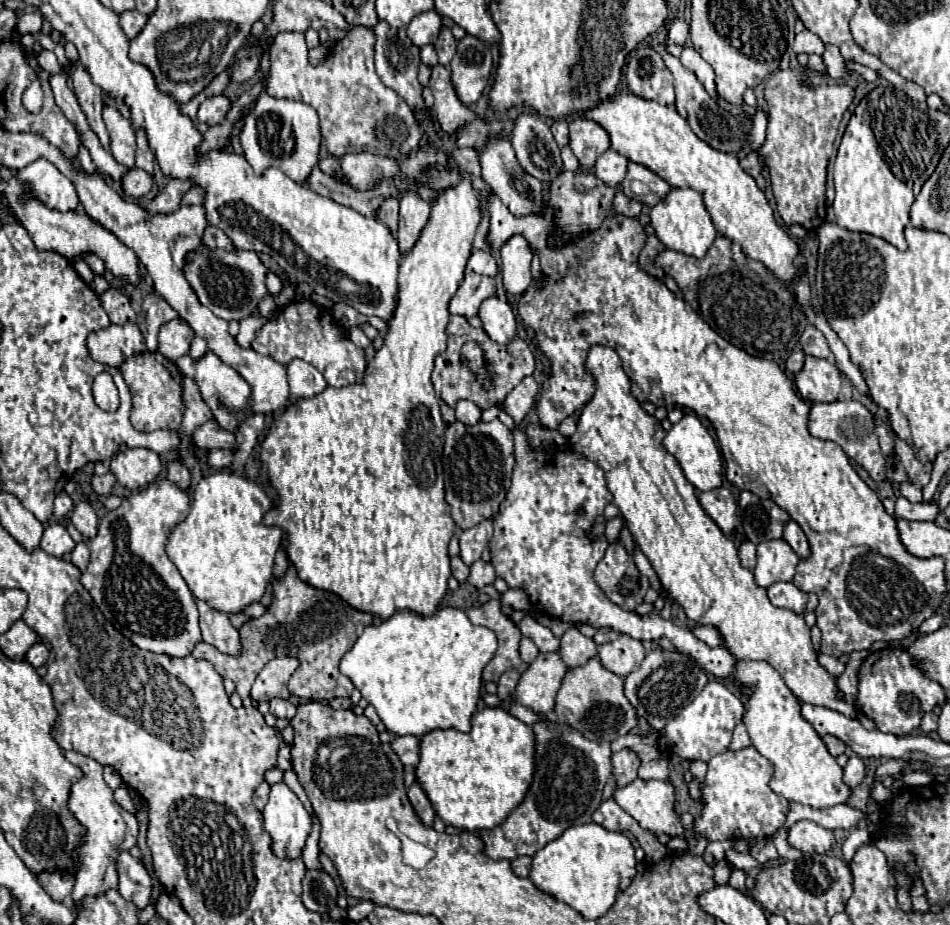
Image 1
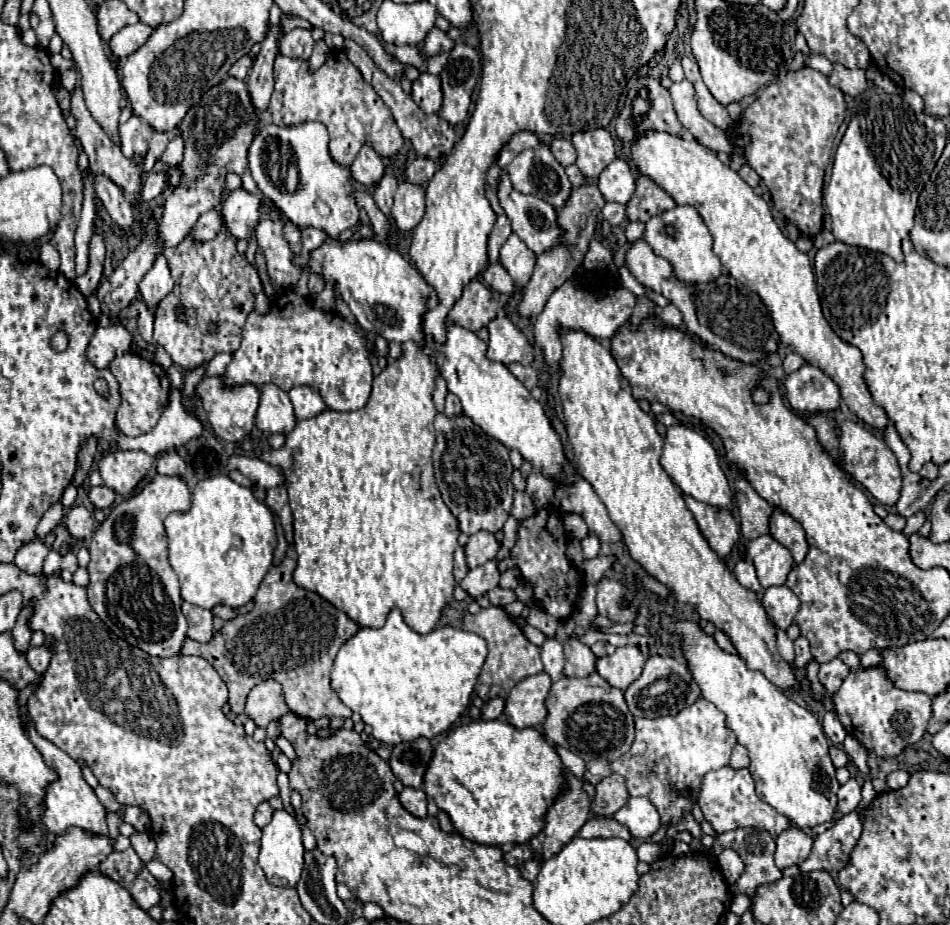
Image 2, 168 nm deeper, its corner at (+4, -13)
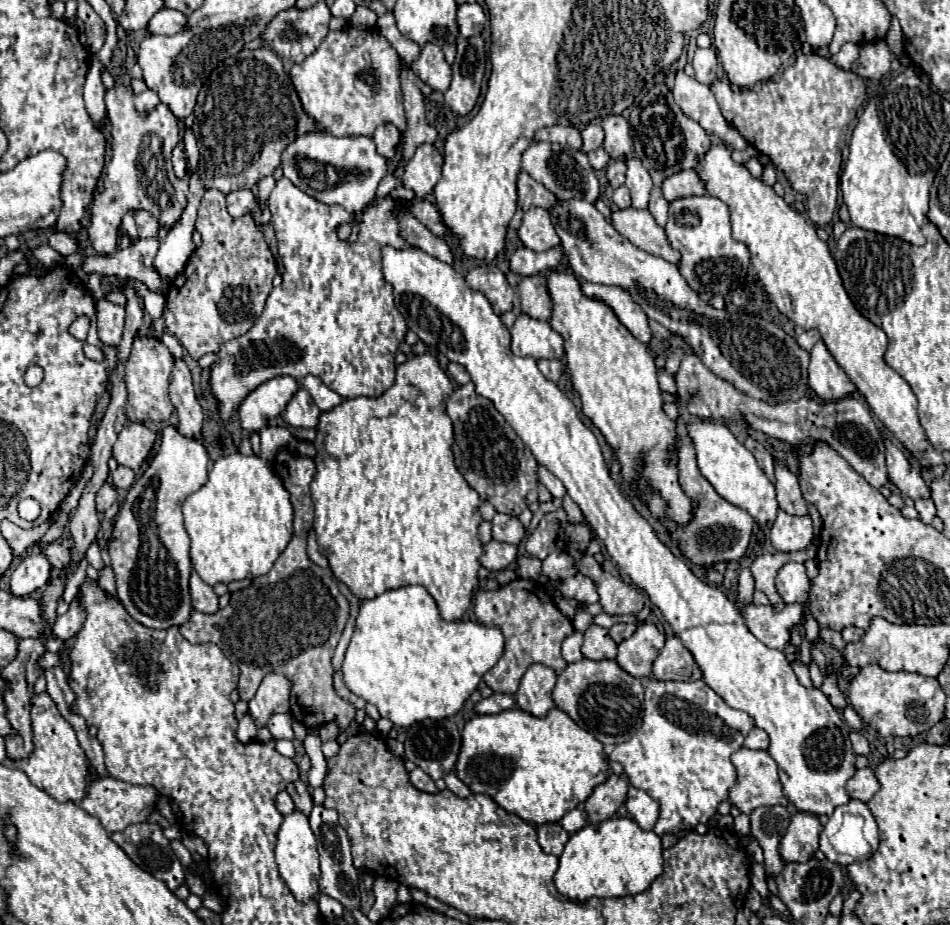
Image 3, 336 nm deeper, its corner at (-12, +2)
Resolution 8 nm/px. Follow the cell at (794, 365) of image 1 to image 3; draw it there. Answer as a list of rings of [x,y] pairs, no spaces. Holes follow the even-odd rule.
[[[806,330],[806,332],[802,332],[800,336],[796,336],[796,340],[798,340],[800,348],[810,350],[810,348],[820,340],[820,332],[818,332],[818,330]]]

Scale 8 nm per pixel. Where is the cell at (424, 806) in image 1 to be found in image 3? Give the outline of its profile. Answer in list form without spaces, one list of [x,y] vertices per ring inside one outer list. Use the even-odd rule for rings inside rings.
[[[414,768],[414,770],[410,772],[410,782],[412,782],[418,790],[422,790],[422,792],[430,792],[430,794],[436,794],[436,792],[438,792],[434,780],[432,780],[424,770],[420,770],[420,768]]]

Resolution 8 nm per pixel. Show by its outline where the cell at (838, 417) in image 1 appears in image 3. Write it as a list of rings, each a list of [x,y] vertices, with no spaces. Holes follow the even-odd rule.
[[[886,440],[886,466],[890,482],[908,498],[930,498],[930,488],[926,486],[920,470],[910,464],[910,458],[904,454],[902,448]]]

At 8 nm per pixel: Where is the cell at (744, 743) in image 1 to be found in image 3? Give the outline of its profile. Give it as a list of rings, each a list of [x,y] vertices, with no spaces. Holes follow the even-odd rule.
[[[752,728],[750,734],[744,740],[744,746],[746,748],[752,748],[752,750],[766,750],[768,744],[770,744],[768,734],[762,728]]]

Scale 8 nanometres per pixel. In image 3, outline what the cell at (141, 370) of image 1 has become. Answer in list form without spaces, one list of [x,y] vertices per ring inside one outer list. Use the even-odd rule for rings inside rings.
[[[136,336],[132,344],[132,354],[126,364],[126,386],[128,386],[128,404],[126,416],[132,422],[146,420],[168,420],[172,414],[172,402],[168,396],[168,378],[174,364],[174,356],[170,350],[156,338],[140,338]]]

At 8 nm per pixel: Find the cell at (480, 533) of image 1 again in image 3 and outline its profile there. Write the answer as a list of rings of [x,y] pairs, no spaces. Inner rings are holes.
[[[496,514],[492,520],[492,538],[500,540],[500,542],[508,542],[508,544],[520,544],[526,536],[526,528],[522,526],[522,522],[514,516],[508,514]]]

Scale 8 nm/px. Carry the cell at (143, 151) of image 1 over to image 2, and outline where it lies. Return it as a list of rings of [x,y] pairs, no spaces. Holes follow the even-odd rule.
[[[132,115],[124,125],[120,125],[120,141],[122,141],[122,153],[128,159],[142,159],[148,151],[148,139],[142,133],[142,121]]]

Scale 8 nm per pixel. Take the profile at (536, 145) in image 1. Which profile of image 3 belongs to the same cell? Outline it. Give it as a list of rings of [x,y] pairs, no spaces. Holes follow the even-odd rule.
[[[534,142],[522,156],[522,170],[528,172],[536,182],[544,184],[550,192],[558,196],[558,200],[586,200],[596,202],[600,196],[598,190],[598,178],[594,174],[594,168],[588,164],[588,158],[584,152],[572,150],[568,146],[552,144],[552,142]]]

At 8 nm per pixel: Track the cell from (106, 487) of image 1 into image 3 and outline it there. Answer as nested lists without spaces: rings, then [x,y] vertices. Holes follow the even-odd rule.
[[[118,466],[114,472],[112,472],[112,484],[116,488],[124,488],[128,490],[136,480],[136,474],[132,468],[124,468],[124,466]]]

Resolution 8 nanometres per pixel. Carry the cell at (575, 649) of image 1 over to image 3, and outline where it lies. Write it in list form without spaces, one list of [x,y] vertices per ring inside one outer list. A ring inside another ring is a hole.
[[[590,624],[588,630],[584,632],[582,654],[588,660],[604,660],[604,658],[614,660],[616,654],[618,654],[618,650],[616,650],[616,642],[608,636],[606,628]]]

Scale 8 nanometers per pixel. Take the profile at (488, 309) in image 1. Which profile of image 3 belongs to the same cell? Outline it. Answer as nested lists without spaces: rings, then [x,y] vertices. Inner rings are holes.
[[[520,314],[510,328],[512,334],[512,352],[516,356],[532,356],[534,360],[564,356],[564,338],[550,328],[548,322],[534,320],[526,314]]]

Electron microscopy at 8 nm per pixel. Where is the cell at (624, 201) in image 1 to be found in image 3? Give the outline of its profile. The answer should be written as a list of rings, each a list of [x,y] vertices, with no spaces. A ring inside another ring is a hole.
[[[626,186],[616,188],[614,194],[612,194],[612,200],[614,200],[614,204],[618,208],[628,208],[630,206],[630,192],[628,192],[628,188]]]

